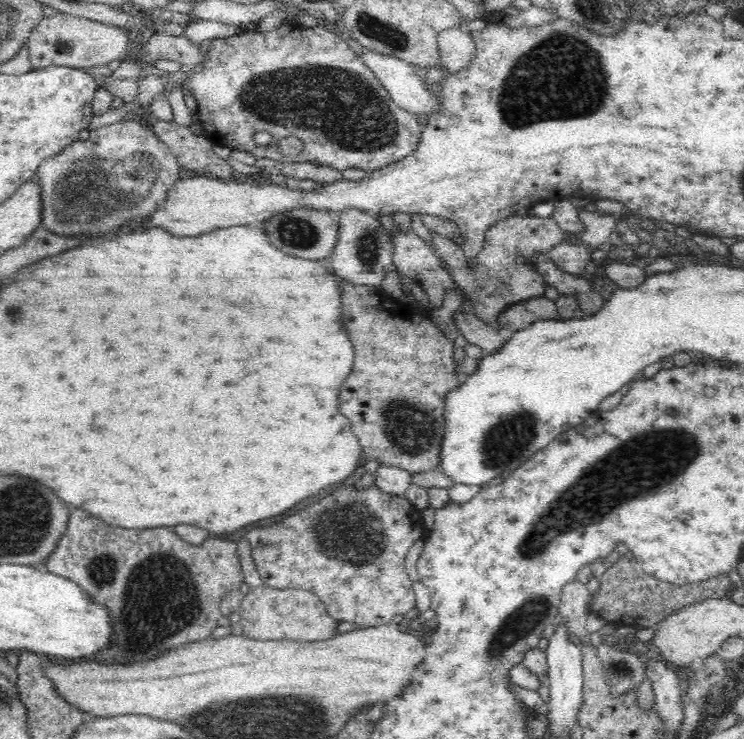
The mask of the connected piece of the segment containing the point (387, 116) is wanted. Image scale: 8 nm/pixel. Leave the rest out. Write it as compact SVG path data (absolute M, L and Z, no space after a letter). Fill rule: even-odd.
M283 21L277 29L267 33L243 31L228 38L213 39L202 70L192 72L189 79L183 78L182 82L183 93L197 101L197 129L214 144L246 150L256 159L314 162L340 172L360 168L367 173L410 156L421 139L421 117L394 104L390 93L348 45L336 26L318 25L302 30L296 24ZM258 132L272 135L268 145L254 141ZM286 136L302 140L303 151L299 155L289 158L282 155L277 144Z

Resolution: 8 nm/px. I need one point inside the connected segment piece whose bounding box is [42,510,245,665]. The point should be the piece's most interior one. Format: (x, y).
(161, 591)

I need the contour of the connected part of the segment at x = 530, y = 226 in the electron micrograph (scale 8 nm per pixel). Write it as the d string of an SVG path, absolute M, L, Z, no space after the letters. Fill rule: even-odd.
M583 208L579 210L579 218L585 226L585 231L575 235L562 231L551 217L539 218L527 213L508 216L490 226L485 234L482 252L472 260L465 258L461 246L436 231L431 234L432 244L438 257L444 261L452 282L456 283L458 294L474 305L475 316L489 325L496 325L498 316L510 303L544 295L546 279L540 271L536 271L536 265L530 261L532 256L549 254L554 246L561 243L584 245L591 253L598 246L616 239L616 222L609 214L600 216Z

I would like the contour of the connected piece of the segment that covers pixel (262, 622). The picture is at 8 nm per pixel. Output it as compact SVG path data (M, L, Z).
M266 585L253 587L245 594L240 608L241 619L239 622L243 628L243 634L254 640L293 640L293 641L317 641L326 640L338 634L337 624L326 610L324 603L312 591L299 588L272 588Z

